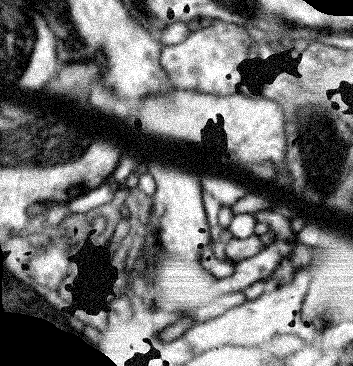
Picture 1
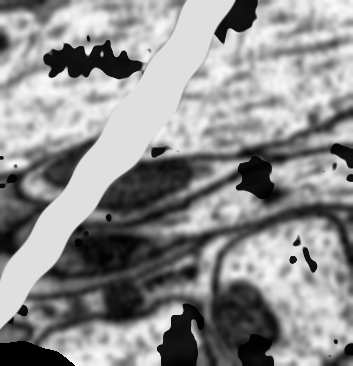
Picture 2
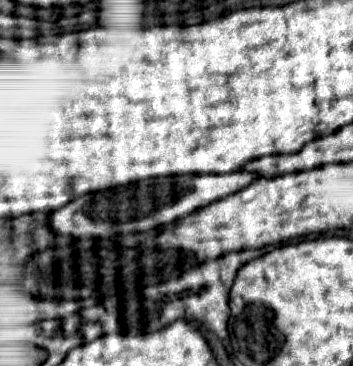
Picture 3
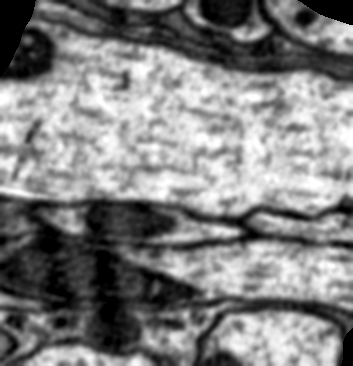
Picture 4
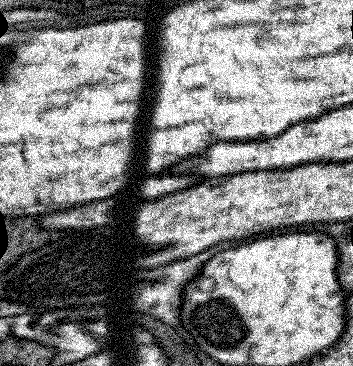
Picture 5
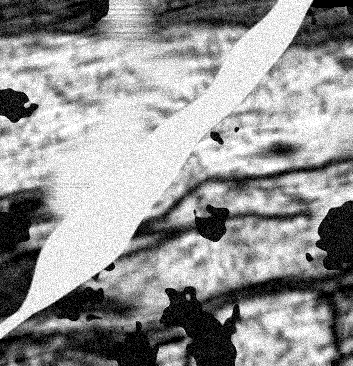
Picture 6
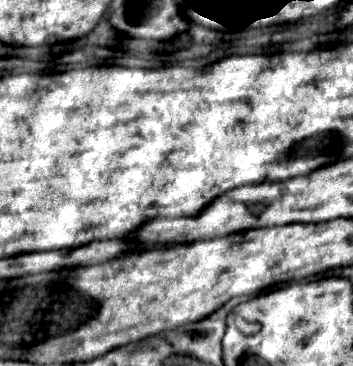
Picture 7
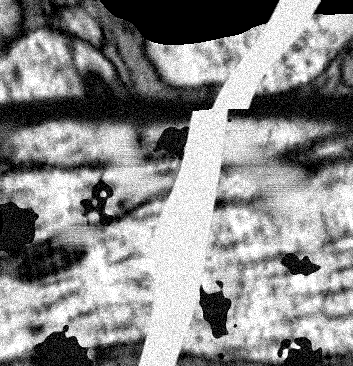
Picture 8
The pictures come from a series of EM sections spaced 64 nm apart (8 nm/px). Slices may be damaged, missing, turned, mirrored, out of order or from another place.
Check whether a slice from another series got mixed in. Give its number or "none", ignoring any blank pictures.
1

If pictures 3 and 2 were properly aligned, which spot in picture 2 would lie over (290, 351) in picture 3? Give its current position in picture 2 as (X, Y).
(276, 339)

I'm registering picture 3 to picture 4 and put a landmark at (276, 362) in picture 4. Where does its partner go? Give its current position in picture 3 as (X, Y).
(302, 299)

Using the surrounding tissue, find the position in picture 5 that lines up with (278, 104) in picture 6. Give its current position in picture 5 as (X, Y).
(264, 53)

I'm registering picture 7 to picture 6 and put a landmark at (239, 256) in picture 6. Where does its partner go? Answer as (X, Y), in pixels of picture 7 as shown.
(282, 256)

